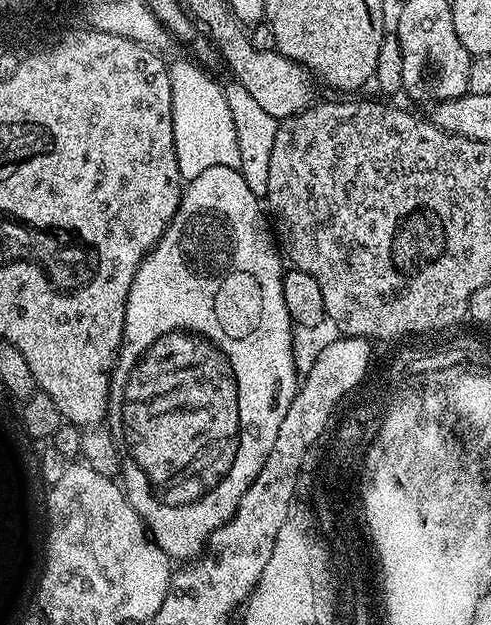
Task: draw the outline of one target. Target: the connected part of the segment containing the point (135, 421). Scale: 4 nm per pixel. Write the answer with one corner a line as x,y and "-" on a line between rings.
214,165
198,173
198,177
194,177
183,188
180,207
176,210
168,230
142,261
130,285
124,318
124,342
119,355
116,356
116,364
112,366
106,427
122,452
119,478
122,480
124,495
130,505
134,505
138,517
144,519
144,526
148,528
148,534
153,541
173,560
195,559
207,547
208,538
223,523
230,521
230,517
234,517
238,501
242,501
242,493
250,489
254,477
258,477
262,469
264,458
274,449
278,438
278,425
282,425
282,417
286,417
286,409
290,409
290,401
294,401
296,396
298,375
296,379
296,355
292,352
294,324
290,313
286,313
285,274
282,251
274,238
261,196
250,191
250,186
246,185
242,173
237,168

